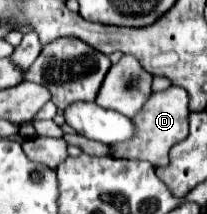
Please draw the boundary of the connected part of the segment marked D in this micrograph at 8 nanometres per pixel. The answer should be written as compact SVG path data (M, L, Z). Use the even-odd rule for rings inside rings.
M169 87L165 91L153 93L147 99L147 105L143 105L143 111L139 111L139 117L131 117L131 121L135 125L135 137L131 137L131 141L123 141L119 145L109 145L111 157L141 159L141 161L149 161L153 167L165 167L169 163L169 149L175 143L183 141L189 133L187 101L189 101L187 91L181 87Z

